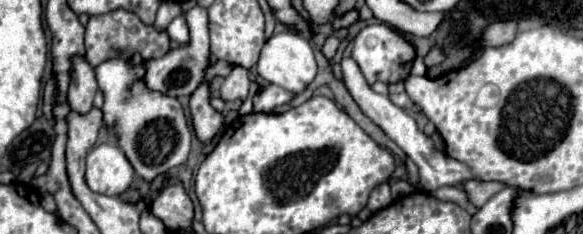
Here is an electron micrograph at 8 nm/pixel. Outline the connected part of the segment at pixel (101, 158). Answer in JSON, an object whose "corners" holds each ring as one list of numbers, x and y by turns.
{"corners":[[99,144,87,154,85,182,93,192,119,196,131,186,133,174,133,166,117,144]]}

